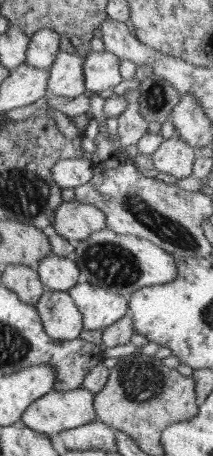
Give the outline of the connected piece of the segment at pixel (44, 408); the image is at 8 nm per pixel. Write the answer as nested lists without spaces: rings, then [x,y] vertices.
[[[82,386],[69,391],[52,389],[22,413],[21,421],[51,440],[59,432],[97,420],[93,396],[93,392]]]

